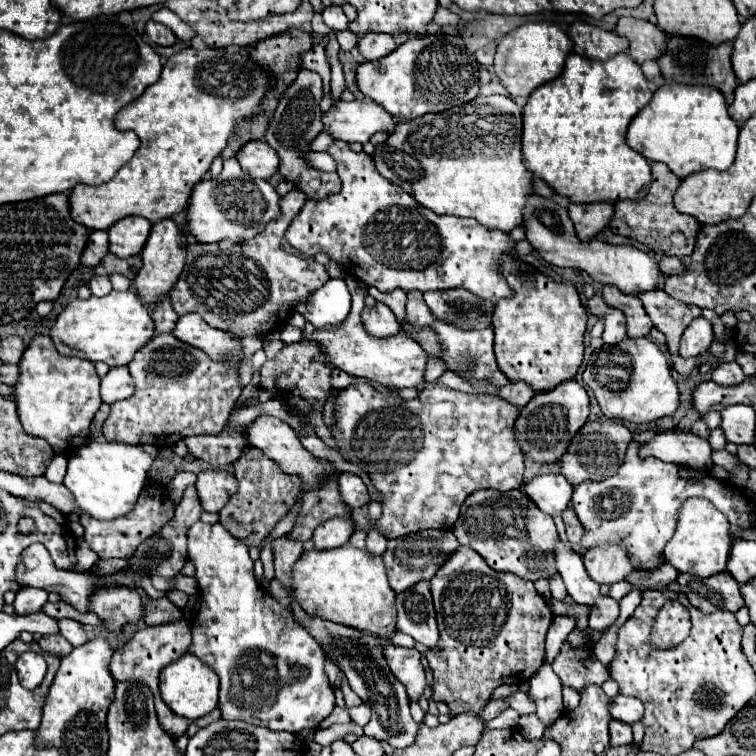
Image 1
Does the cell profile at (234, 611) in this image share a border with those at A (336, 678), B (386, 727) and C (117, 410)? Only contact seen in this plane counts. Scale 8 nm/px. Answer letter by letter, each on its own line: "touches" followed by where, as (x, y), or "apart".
A: touches (327, 675)
B: touches (313, 639)
C: apart

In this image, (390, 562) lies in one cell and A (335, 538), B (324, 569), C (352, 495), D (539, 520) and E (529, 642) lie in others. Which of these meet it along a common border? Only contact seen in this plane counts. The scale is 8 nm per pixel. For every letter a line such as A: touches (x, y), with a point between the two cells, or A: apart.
A: apart
B: touches (387, 576)
C: apart
D: touches (456, 536)
E: touches (444, 563)

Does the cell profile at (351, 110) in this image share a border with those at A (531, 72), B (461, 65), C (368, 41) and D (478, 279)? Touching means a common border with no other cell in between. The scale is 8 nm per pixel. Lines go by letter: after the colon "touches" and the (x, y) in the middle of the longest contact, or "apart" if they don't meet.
A: apart
B: touches (381, 106)
C: apart
D: touches (342, 140)

